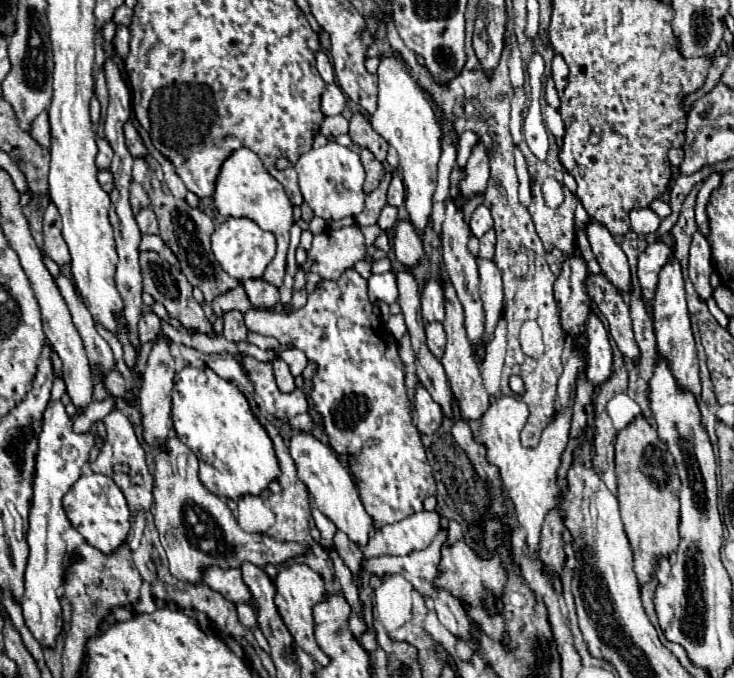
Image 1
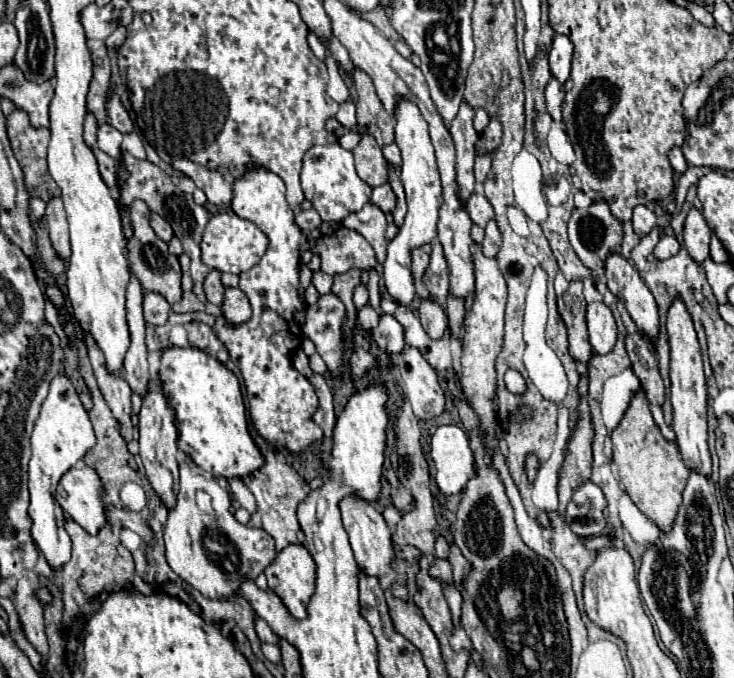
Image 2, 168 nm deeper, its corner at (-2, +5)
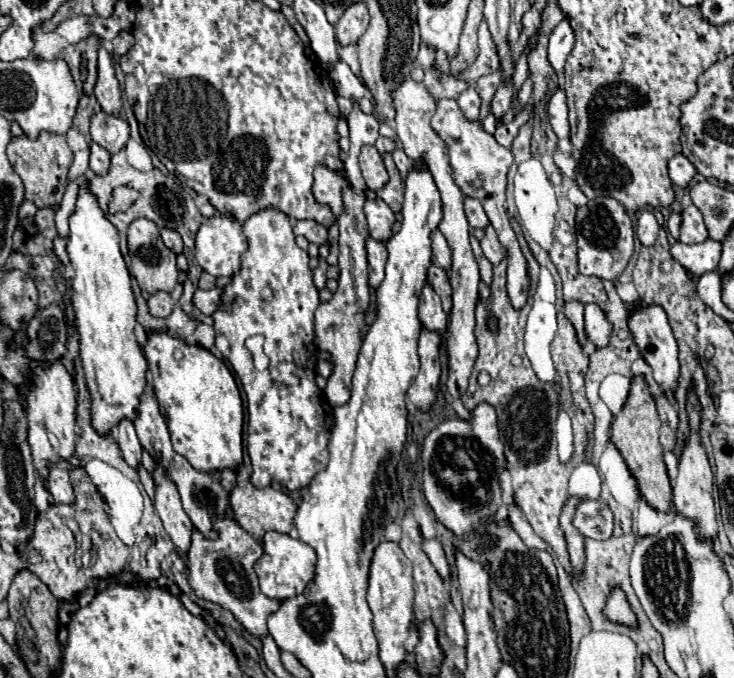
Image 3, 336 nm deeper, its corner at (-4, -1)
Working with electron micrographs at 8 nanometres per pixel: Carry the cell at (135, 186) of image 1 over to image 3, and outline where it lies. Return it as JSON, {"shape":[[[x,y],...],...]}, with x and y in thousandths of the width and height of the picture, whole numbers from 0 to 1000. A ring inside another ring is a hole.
{"shape":[[[185,323],[174,335],[174,367],[177,367],[177,406],[188,414],[188,423],[193,429],[202,429],[204,435],[213,429],[234,429],[234,423],[243,417],[243,394],[240,394],[240,376],[223,364],[218,353],[218,341],[213,329],[204,323]]]}

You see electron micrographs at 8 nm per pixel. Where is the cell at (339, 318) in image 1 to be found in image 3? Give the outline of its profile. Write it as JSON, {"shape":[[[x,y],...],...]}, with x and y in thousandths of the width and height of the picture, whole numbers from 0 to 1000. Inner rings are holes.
{"shape":[[[270,426],[267,432],[264,432],[264,450],[275,459],[275,462],[281,462],[281,465],[289,465],[292,459],[294,459],[294,453],[300,450],[300,441],[302,441],[302,426],[286,426],[286,429],[275,429],[275,426]]]}

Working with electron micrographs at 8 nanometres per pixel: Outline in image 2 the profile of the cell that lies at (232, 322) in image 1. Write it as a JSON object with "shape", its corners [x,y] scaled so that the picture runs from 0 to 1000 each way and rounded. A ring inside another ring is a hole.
{"shape":[[[289,397],[281,412],[278,412],[278,432],[281,432],[281,441],[292,450],[300,450],[302,447],[302,432],[305,432],[305,423],[302,423],[302,414],[300,414],[300,400]]]}

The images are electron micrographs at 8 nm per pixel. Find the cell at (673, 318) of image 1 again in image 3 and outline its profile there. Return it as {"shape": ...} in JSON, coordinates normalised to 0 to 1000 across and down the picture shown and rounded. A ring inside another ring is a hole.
{"shape":[[[946,574],[937,577],[935,586],[935,609],[937,609],[937,645],[932,647],[932,665],[926,671],[921,715],[918,715],[918,748],[926,760],[948,765],[951,786],[959,792],[970,792],[978,786],[975,763],[973,763],[973,742],[970,742],[970,692],[965,683],[962,662],[954,645],[954,624],[956,624],[956,597]]]}

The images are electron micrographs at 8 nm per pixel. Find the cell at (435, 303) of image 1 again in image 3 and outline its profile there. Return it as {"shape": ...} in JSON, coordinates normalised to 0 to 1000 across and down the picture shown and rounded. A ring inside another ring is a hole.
{"shape":[[[599,341],[589,344],[589,388],[602,397],[613,397],[613,364]]]}

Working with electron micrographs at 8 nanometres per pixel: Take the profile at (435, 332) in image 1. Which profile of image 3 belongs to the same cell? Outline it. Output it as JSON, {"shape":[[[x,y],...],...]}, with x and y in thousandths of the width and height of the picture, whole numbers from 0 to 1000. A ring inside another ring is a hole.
{"shape":[[[578,420],[572,432],[572,473],[583,488],[605,491],[610,482],[610,465],[599,450],[599,438],[589,429],[586,420]]]}

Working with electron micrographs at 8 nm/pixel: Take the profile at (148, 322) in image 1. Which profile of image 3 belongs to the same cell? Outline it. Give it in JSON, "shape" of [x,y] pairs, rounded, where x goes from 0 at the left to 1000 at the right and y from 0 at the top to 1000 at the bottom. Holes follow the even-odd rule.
{"shape":[[[215,429],[202,441],[202,456],[207,468],[229,468],[234,462],[234,438],[226,429]]]}

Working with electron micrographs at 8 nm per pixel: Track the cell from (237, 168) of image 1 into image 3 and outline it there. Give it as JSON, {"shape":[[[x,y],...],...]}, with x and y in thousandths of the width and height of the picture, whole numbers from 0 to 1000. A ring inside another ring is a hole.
{"shape":[[[362,305],[360,311],[351,311],[346,317],[341,317],[335,326],[332,326],[332,344],[338,350],[338,370],[330,376],[330,397],[324,406],[316,409],[316,417],[305,426],[305,438],[302,438],[302,450],[297,453],[297,459],[289,465],[292,468],[292,488],[294,488],[294,512],[300,515],[300,521],[305,524],[305,529],[313,532],[316,544],[322,547],[330,571],[332,571],[332,580],[338,586],[338,671],[341,671],[341,680],[343,680],[343,712],[349,718],[362,718],[362,715],[371,715],[371,712],[381,712],[384,718],[390,721],[409,721],[409,718],[417,718],[425,704],[431,698],[436,698],[444,686],[447,686],[447,645],[450,645],[450,627],[452,627],[452,600],[450,594],[441,588],[441,580],[431,571],[428,565],[428,556],[431,556],[431,509],[428,509],[428,459],[431,453],[436,450],[436,441],[433,441],[433,429],[425,417],[425,400],[420,394],[420,373],[411,370],[406,361],[403,361],[403,347],[398,344],[398,332],[395,332],[395,323],[392,317],[387,317],[384,311],[376,311],[376,305]],[[343,494],[360,494],[362,497],[362,515],[368,515],[365,521],[365,529],[368,529],[368,538],[365,538],[365,547],[351,547],[343,541],[343,527],[341,521],[335,521],[335,512],[332,512],[332,503]]]}

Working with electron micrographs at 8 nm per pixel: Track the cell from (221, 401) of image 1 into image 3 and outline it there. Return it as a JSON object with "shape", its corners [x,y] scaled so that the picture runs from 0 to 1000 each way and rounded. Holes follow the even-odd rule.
{"shape":[[[204,491],[196,512],[207,547],[210,583],[229,627],[237,665],[278,698],[322,692],[332,680],[330,627],[332,600],[324,568],[302,529],[278,512],[256,512],[229,491]]]}

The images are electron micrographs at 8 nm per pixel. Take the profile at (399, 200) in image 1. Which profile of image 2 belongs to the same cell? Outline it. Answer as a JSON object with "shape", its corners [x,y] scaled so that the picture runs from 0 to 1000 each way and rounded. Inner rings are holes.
{"shape":[[[531,270],[512,276],[507,282],[504,299],[512,302],[515,308],[520,308],[520,314],[534,314],[537,311],[537,302],[540,302],[540,291],[537,291],[537,282],[534,282]]]}

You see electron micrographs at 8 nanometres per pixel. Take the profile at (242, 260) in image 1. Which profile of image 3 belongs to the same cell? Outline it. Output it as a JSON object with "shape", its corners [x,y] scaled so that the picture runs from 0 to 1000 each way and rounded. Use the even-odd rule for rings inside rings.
{"shape":[[[289,320],[286,329],[278,329],[267,344],[267,385],[270,391],[292,409],[316,409],[327,400],[327,379],[338,367],[338,358],[330,344],[330,332],[319,320]]]}

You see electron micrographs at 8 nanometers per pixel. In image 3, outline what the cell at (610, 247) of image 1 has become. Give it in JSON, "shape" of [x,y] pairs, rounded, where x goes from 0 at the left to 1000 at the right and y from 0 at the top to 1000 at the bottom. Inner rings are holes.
{"shape":[[[866,447],[866,453],[858,459],[858,471],[856,471],[856,482],[866,500],[866,509],[872,512],[875,527],[880,529],[880,535],[888,541],[891,559],[896,565],[896,571],[902,577],[921,574],[921,562],[924,562],[924,550],[926,550],[926,538],[924,538],[924,512],[921,512],[921,500],[916,494],[913,476],[905,465],[902,453],[894,453],[891,447]]]}

